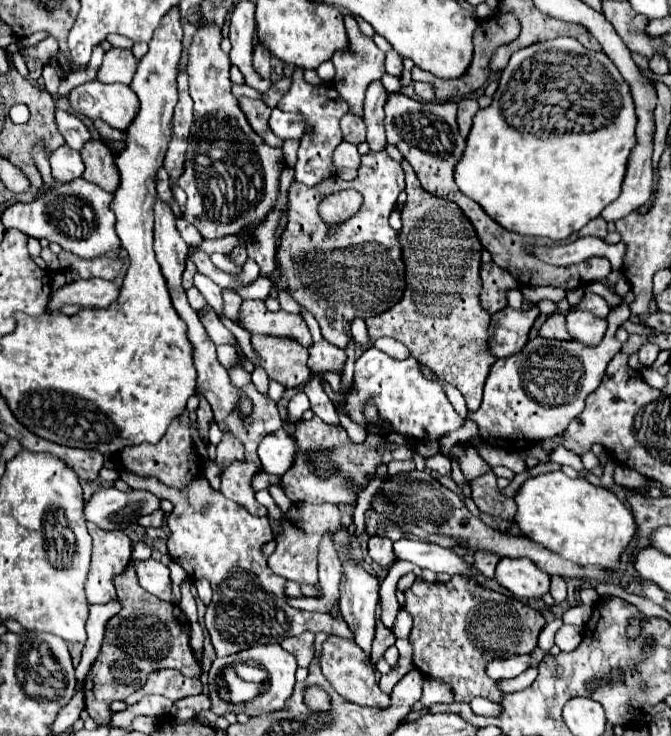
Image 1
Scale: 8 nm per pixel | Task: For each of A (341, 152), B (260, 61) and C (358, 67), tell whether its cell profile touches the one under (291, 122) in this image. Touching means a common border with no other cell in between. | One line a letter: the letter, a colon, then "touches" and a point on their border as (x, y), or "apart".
A: apart
B: apart
C: apart

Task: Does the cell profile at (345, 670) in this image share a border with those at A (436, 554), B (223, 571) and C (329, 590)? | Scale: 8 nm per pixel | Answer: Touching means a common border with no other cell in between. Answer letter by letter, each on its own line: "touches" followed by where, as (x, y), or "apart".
A: apart
B: touches (341, 636)
C: apart

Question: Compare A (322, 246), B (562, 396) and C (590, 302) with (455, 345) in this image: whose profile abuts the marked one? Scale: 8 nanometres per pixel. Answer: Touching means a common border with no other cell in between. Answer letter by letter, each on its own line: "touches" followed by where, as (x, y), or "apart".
A: touches (404, 279)
B: touches (483, 388)
C: apart

